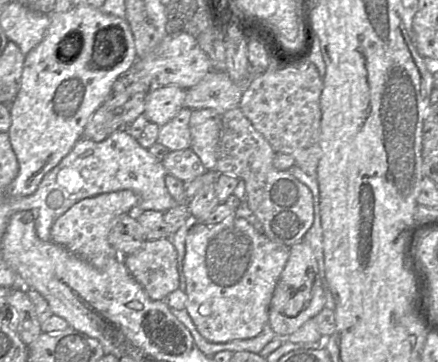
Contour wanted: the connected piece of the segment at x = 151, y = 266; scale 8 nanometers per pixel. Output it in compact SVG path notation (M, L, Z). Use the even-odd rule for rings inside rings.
M170 238L146 241L138 251L126 255L123 262L131 276L153 300L165 300L170 293L179 289L177 252Z

